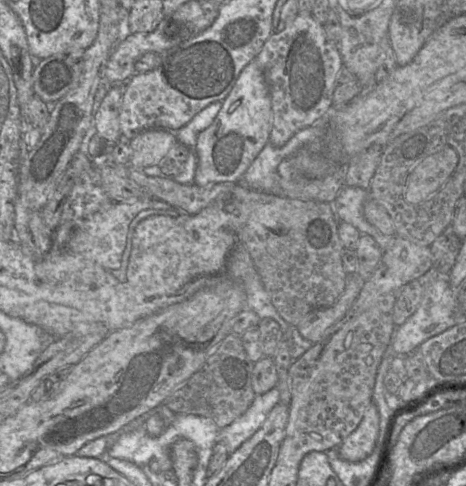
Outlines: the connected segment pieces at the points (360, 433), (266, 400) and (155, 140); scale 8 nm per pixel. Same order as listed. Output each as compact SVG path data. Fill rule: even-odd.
M371 402L359 425L337 448L339 456L349 462L359 462L367 458L375 447L379 424L378 408Z
M278 387L255 396L252 404L231 424L220 428L217 441L225 444L228 454L235 452L246 440L252 437L262 426L269 412L280 401Z
M163 129L147 130L127 141L132 149L129 166L142 171L150 166L158 166L178 142L172 132Z

